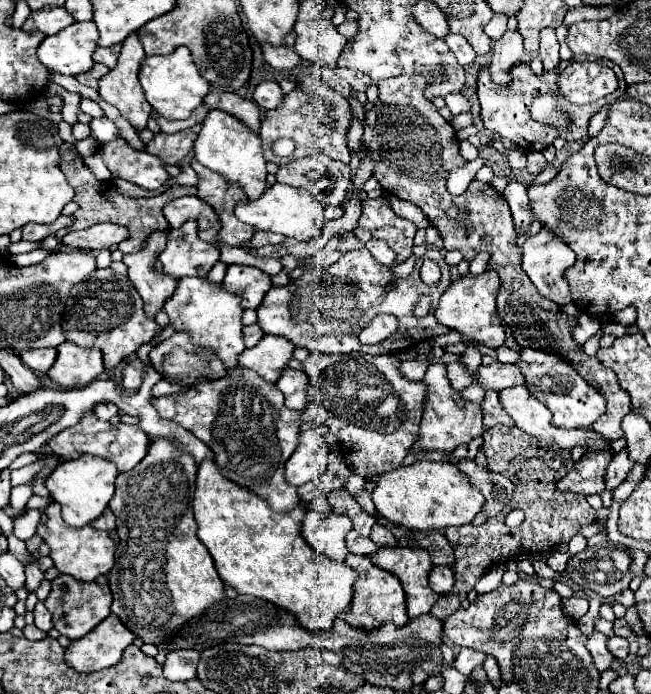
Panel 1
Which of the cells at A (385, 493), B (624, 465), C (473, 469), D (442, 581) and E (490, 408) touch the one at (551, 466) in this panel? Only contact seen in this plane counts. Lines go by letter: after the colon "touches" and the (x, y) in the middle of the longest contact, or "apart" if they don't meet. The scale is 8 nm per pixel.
A: touches (456, 526)
B: apart
C: touches (506, 478)
D: touches (453, 577)
E: touches (499, 423)

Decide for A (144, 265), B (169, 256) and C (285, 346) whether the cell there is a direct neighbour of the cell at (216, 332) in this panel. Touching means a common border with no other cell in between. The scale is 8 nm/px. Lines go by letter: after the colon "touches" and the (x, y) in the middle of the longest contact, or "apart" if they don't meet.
A: touches (171, 296)
B: touches (191, 277)
C: touches (238, 355)

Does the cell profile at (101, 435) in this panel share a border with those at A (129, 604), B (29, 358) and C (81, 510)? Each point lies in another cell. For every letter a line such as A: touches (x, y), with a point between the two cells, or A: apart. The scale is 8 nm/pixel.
A: touches (140, 459)
B: apart
C: touches (96, 457)

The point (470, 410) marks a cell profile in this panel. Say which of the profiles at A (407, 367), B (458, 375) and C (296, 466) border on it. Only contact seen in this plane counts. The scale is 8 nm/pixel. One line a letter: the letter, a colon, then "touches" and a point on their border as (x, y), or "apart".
A: touches (426, 371)
B: touches (450, 382)
C: apart

